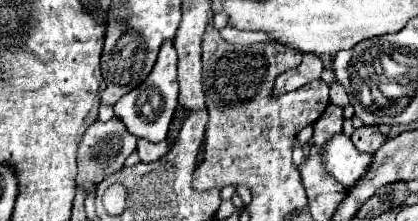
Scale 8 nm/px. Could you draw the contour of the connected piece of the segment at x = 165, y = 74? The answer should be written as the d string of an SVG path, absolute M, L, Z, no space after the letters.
M166 41L160 49L160 55L156 59L154 69L150 71L150 75L146 77L146 81L136 87L134 91L126 93L116 105L114 105L114 113L116 117L120 117L126 125L126 129L138 137L138 139L148 139L152 143L160 143L166 139L174 109L178 103L178 81L176 81L176 51L172 41Z

